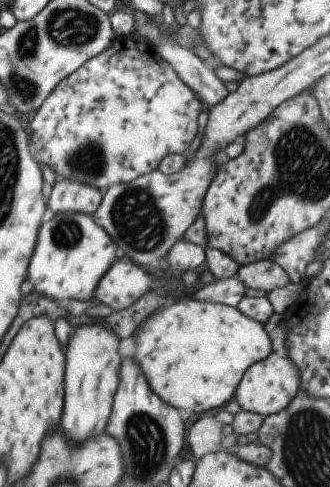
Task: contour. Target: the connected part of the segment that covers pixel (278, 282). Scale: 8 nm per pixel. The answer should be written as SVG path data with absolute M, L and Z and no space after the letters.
M269 258L240 266L235 278L243 286L264 291L265 295L269 291L275 288L282 288L290 282L284 269Z

